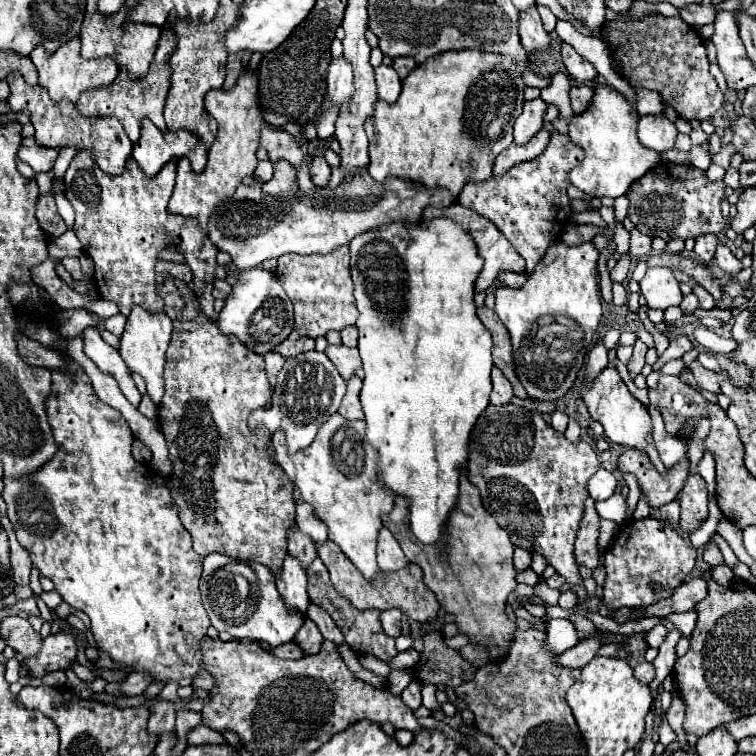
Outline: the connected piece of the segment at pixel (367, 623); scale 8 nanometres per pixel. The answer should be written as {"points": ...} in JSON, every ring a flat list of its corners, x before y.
{"points":[[314,559,314,563,310,565,308,569,308,597,312,603,316,603,318,607,322,607,332,619,334,623,342,629,344,637,346,637,346,643,356,651,356,653,362,653,362,655,374,655,378,657,380,661,388,663,388,655,398,655,396,647,394,647,394,637,386,635,382,625,380,625,380,611,376,609,370,609,370,611,358,611,354,609,330,583,328,579,328,569,324,567,324,563,320,559]]}

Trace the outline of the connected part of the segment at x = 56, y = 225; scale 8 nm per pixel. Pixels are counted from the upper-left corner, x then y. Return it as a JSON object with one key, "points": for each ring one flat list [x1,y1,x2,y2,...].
{"points":[[54,177,54,191,52,191,50,195,42,195,42,197,38,199,38,205,36,205,36,217,38,217,40,225,42,225,42,229,44,229,52,239,60,237,60,235,66,231,66,225,64,225,62,217,58,215,56,203,54,203,54,193,60,191,60,189,64,189,64,185,62,185,60,179]]}

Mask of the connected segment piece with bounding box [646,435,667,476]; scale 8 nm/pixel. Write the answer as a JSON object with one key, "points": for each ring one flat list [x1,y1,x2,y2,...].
{"points":[[651,435,648,436,648,445,646,446,646,452,655,468,660,472,662,476,665,476,667,473,667,468,664,466,659,457]]}

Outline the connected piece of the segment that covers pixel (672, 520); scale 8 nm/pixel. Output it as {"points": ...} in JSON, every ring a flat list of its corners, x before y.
{"points":[[674,499,672,505,666,505,660,509,660,517,664,523,672,525,674,529,678,529,678,521,680,521,680,503]]}

